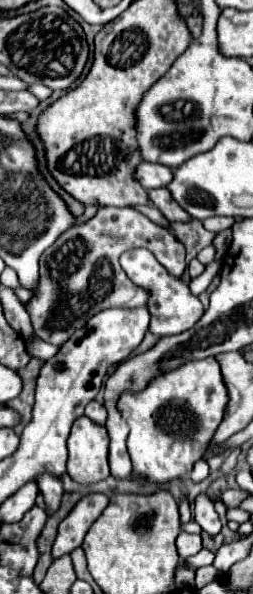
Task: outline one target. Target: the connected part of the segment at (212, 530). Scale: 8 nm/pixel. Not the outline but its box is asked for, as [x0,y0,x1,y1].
[193,493,221,535]

